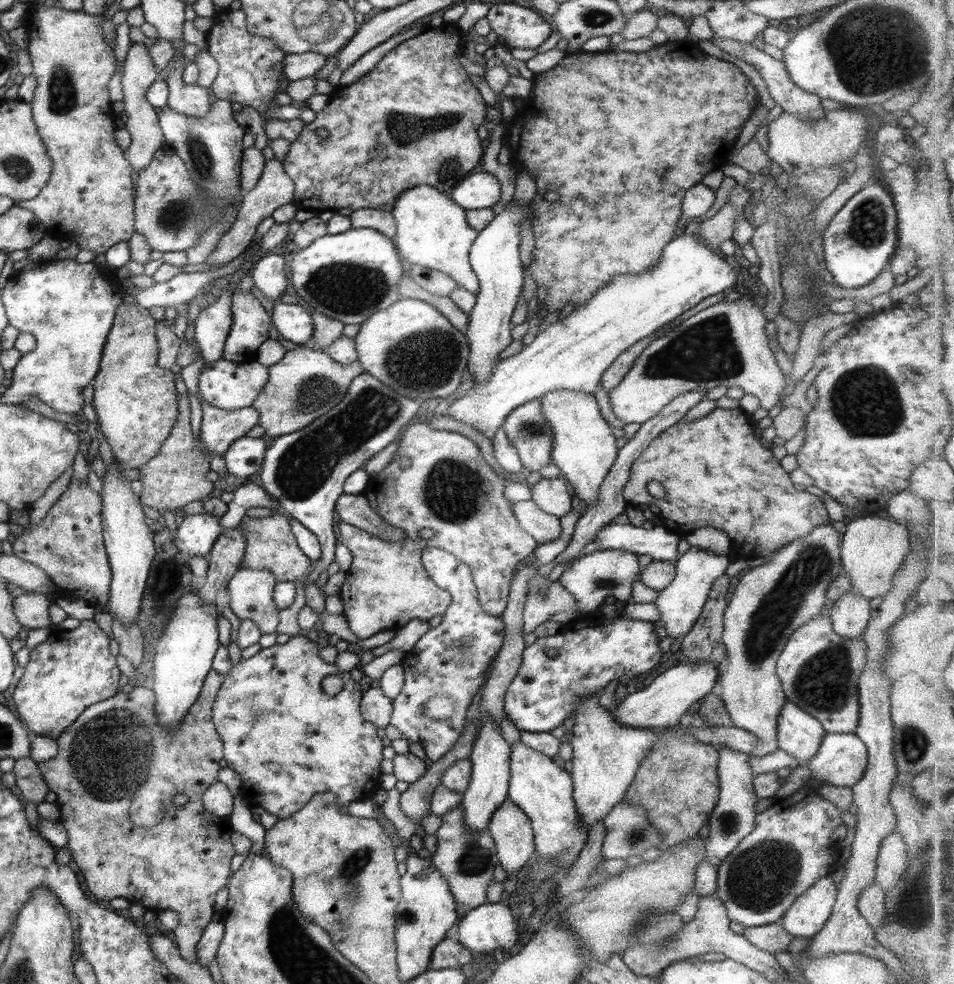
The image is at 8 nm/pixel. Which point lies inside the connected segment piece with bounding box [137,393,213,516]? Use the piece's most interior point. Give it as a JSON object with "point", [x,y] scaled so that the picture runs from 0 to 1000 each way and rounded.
{"point":[183,484]}

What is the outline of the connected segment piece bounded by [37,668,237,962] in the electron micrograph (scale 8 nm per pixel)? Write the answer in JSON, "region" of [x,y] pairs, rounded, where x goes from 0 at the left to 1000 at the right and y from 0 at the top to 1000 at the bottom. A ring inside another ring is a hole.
{"region":[[[223,679],[219,681],[210,707],[190,738],[183,740],[169,740],[165,735],[158,700],[140,697],[138,703],[126,701],[124,706],[115,710],[95,715],[60,750],[61,766],[52,772],[39,775],[50,803],[60,807],[63,835],[71,845],[70,861],[74,864],[75,874],[86,886],[90,902],[103,915],[132,913],[154,925],[184,926],[188,938],[181,945],[183,960],[195,978],[206,976],[208,956],[226,928],[225,911],[229,904],[238,900],[244,888],[241,874],[248,867],[242,855],[244,842],[239,831],[218,826],[213,818],[214,806],[229,794],[232,782],[229,773],[235,770],[234,756],[222,727],[223,715],[236,686]],[[184,807],[197,809],[197,815],[192,819],[183,819],[180,813]],[[140,809],[149,809],[149,813],[153,809],[155,815],[164,817],[171,815],[172,831],[167,837],[155,831],[155,825],[138,825],[136,817]]]}

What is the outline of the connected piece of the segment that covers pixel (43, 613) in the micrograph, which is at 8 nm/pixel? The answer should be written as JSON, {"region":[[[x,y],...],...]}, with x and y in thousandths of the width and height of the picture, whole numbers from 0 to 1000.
{"region":[[[25,602],[14,611],[15,625],[23,636],[30,639],[52,638],[50,619],[56,610],[50,610],[46,604]]]}

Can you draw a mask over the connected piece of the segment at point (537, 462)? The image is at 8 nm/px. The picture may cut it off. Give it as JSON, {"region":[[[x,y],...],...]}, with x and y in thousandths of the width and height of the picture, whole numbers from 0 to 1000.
{"region":[[[557,407],[529,423],[526,431],[544,461],[550,481],[564,480],[578,471],[581,438],[569,422],[567,407]]]}

